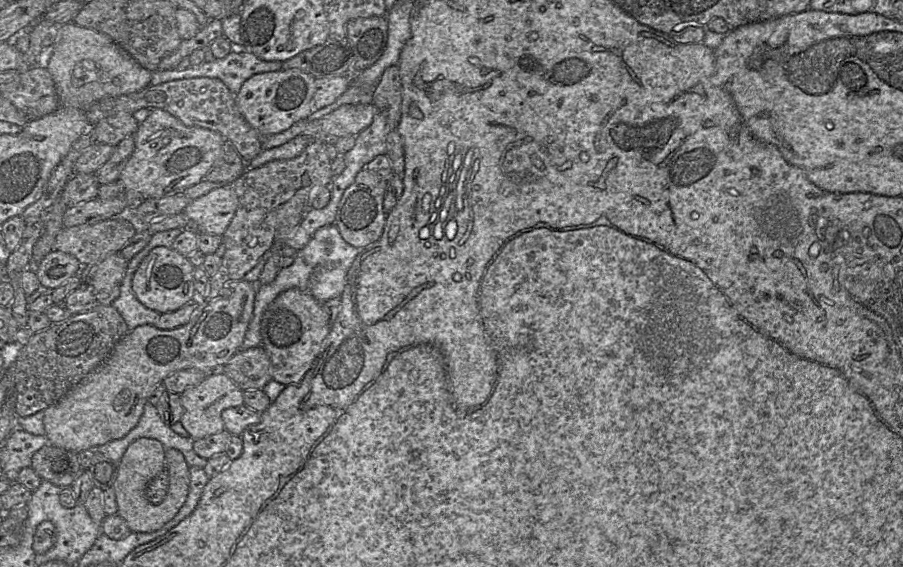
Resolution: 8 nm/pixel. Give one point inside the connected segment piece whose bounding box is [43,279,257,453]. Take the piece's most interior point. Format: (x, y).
(107, 403)

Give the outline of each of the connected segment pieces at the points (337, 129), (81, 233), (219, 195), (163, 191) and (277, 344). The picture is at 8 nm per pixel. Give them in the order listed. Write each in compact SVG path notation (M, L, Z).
M343 104L332 113L318 119L325 137L337 139L340 137L356 137L367 128L377 112L372 104Z
M132 208L125 209L117 217L112 217L93 224L82 224L63 230L57 235L53 244L53 251L62 251L71 254L83 266L97 263L107 256L119 253L125 244L140 229L134 221Z
M231 185L215 188L207 194L190 201L184 208L185 229L200 234L222 234L231 222L238 199Z
M158 108L150 109L147 118L139 123L134 140L134 152L118 179L124 184L130 206L147 198L160 198L183 192L186 188L200 182L220 156L225 142L219 133L201 127L186 126L167 111Z
M296 288L279 294L267 306L260 322L261 346L270 358L272 380L284 385L300 382L320 353L329 331L329 315L323 303Z

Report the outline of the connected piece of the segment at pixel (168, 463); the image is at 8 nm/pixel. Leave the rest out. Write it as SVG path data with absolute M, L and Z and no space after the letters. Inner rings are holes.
M138 438L127 447L119 461L113 488L117 502L117 515L124 519L131 532L154 532L174 518L189 493L189 468L181 451L175 448L166 449L157 439ZM164 469L167 470L169 476L168 492L163 501L153 504L145 496L146 487Z

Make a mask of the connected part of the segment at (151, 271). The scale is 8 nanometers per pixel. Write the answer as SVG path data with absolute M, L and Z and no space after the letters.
M153 248L141 261L132 278L132 289L136 298L147 308L160 314L175 311L193 301L193 272L195 267L172 248Z

